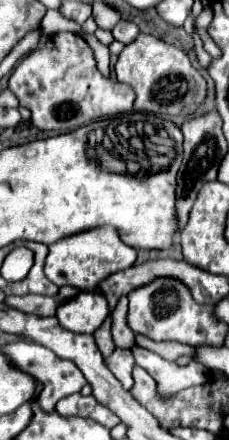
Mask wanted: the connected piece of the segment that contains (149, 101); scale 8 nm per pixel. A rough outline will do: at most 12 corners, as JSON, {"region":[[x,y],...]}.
{"region":[[140,33],[116,79],[134,111],[190,117],[206,79],[182,49]]}

